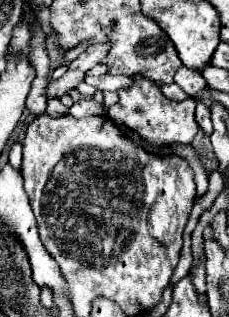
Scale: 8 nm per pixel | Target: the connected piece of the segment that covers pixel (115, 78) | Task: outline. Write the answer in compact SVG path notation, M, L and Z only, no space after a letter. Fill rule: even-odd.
M101 75L101 77L85 77L87 85L97 87L99 91L119 91L121 87L129 87L133 81L124 75Z

